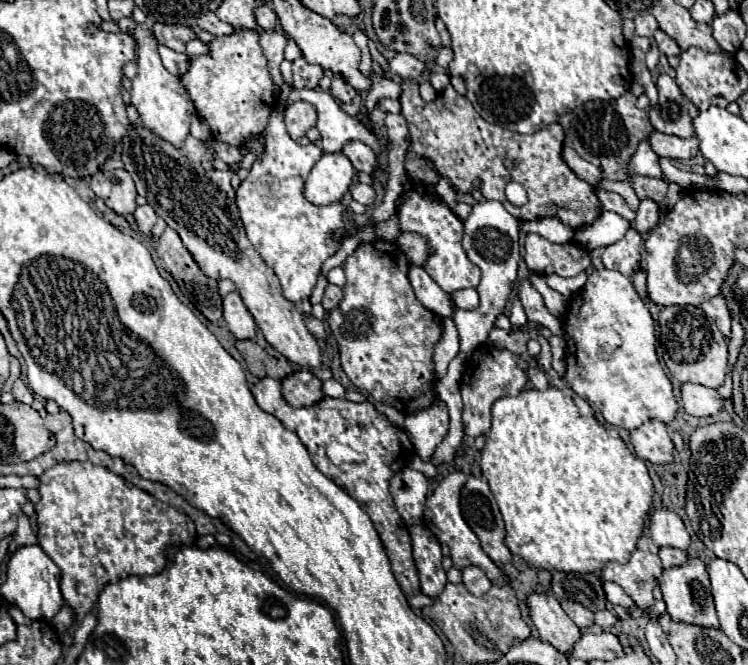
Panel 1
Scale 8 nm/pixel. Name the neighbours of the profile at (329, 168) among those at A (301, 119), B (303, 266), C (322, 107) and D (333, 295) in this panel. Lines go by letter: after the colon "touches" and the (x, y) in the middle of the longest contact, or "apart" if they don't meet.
A: apart
B: touches (304, 188)
C: touches (333, 153)
D: apart

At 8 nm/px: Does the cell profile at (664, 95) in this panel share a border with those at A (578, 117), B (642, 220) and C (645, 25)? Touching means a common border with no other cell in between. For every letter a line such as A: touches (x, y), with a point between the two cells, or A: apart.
A: touches (649, 120)
B: apart
C: apart

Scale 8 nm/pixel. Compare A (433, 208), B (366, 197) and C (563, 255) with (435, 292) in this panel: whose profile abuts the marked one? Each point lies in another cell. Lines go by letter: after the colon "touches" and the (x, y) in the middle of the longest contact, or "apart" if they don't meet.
A: touches (435, 281)
B: apart
C: apart

